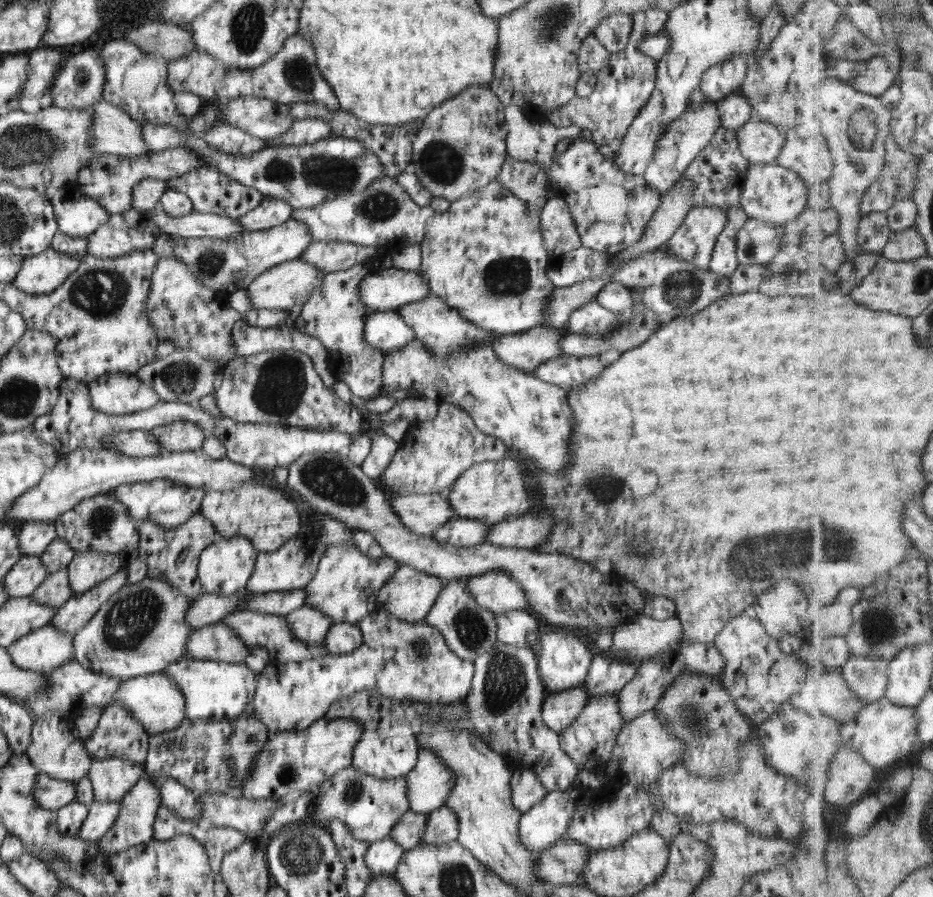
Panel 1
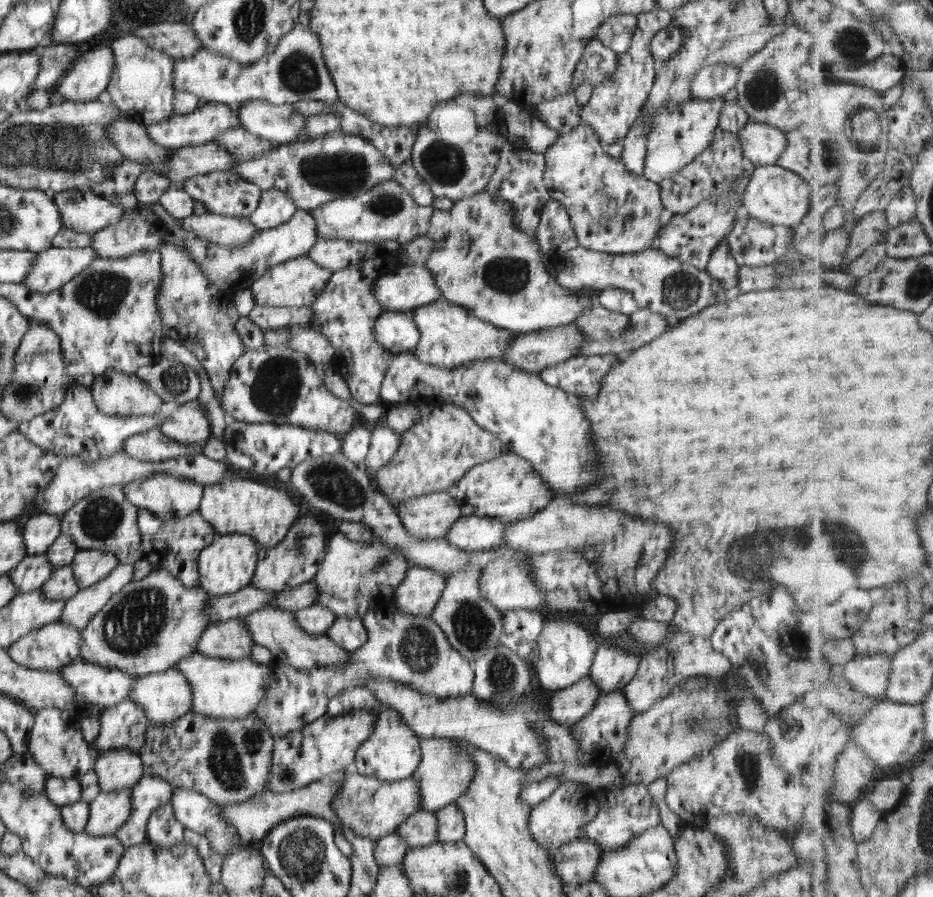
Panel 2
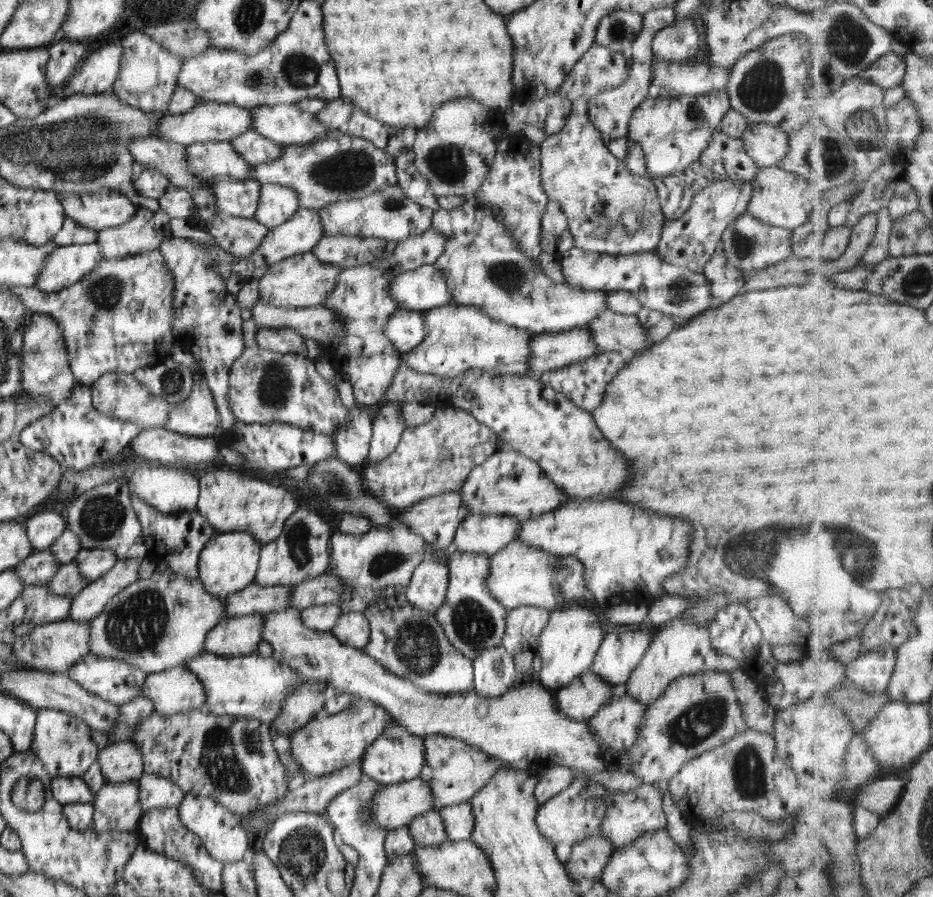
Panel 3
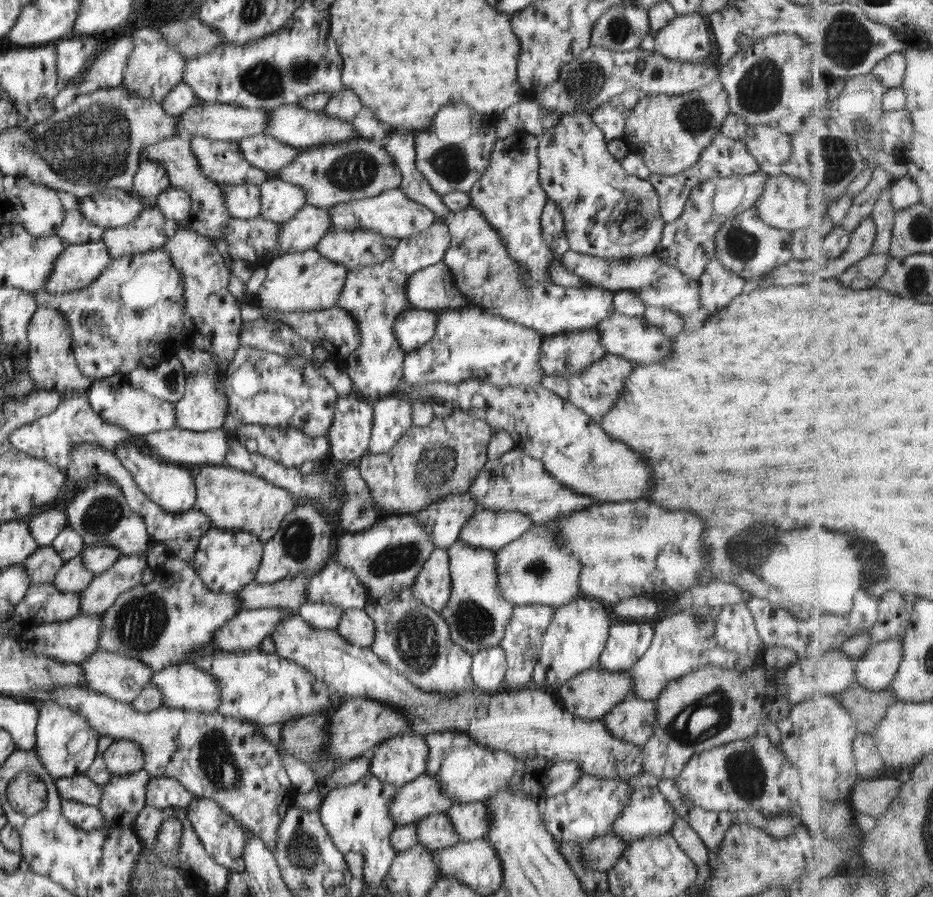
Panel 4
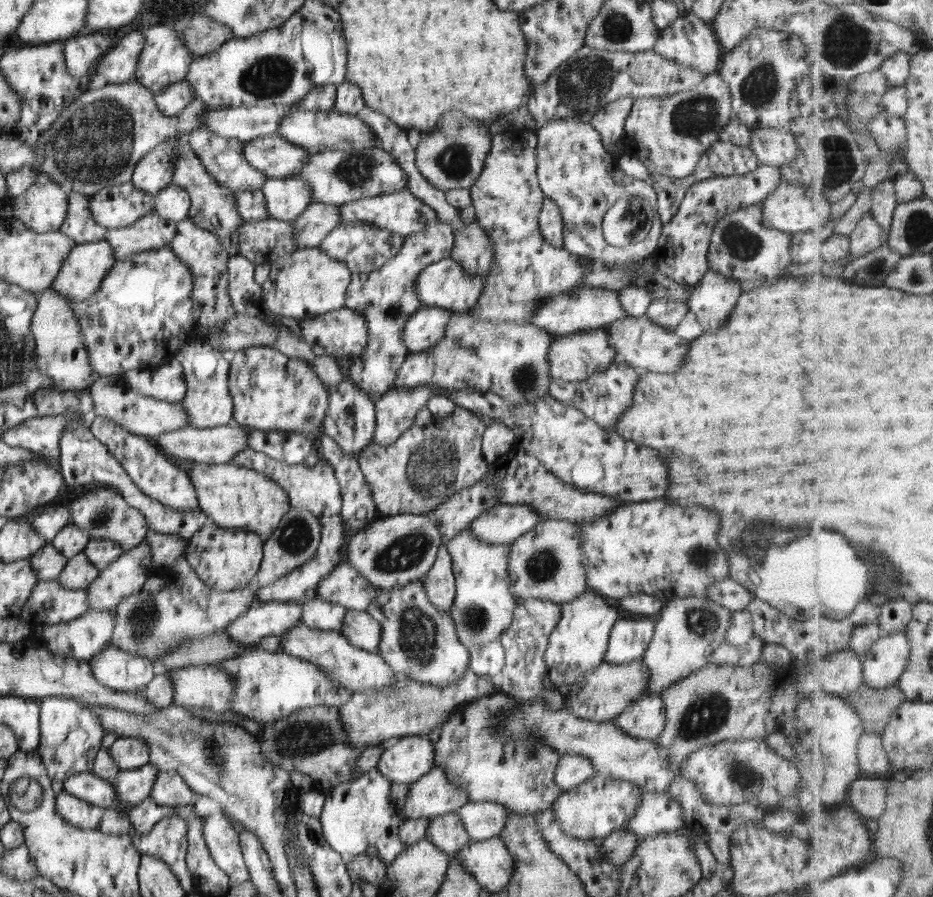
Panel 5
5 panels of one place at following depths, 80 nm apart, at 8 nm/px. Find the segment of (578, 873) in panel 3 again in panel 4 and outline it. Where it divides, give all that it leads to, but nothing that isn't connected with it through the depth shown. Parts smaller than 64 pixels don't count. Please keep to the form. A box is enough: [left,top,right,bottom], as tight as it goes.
[581,832,627,871]

